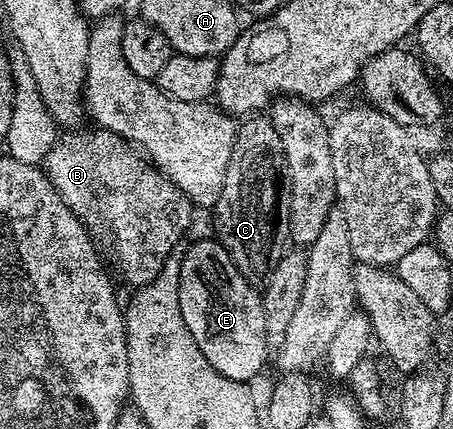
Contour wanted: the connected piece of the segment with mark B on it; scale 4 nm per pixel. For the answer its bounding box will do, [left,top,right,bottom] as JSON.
[42,130,194,290]

